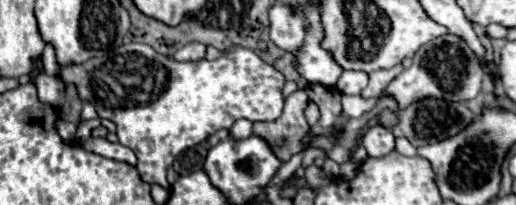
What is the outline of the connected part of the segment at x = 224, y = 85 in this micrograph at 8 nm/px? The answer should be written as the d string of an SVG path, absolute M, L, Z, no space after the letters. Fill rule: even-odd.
M48 43L42 53L44 71L58 71L62 81L74 83L82 101L92 101L100 119L110 119L118 127L118 139L122 145L130 147L138 157L138 173L146 183L158 183L168 189L166 171L172 161L188 147L194 147L208 139L218 129L230 129L234 121L248 119L248 121L274 121L282 113L284 97L282 87L286 83L284 75L270 63L262 61L254 51L246 47L232 47L224 51L218 59L208 61L174 61L156 53L152 47L144 43L128 43L116 49L114 53L92 57L84 63L76 65L60 65L56 61L56 51Z

